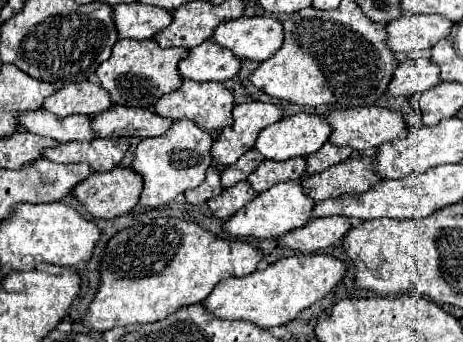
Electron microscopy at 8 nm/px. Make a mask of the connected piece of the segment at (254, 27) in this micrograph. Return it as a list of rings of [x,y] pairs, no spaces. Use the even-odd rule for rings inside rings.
[[[268,16],[238,18],[214,30],[214,42],[230,48],[240,60],[264,62],[280,50],[284,38],[282,22]]]

